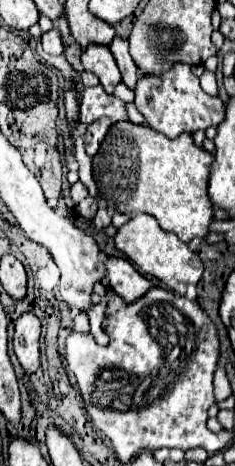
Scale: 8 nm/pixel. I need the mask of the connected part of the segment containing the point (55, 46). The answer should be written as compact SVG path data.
M57 25L51 31L41 35L41 43L43 43L43 49L49 55L63 55L65 47L63 47L63 41L61 41L61 33L57 31Z

